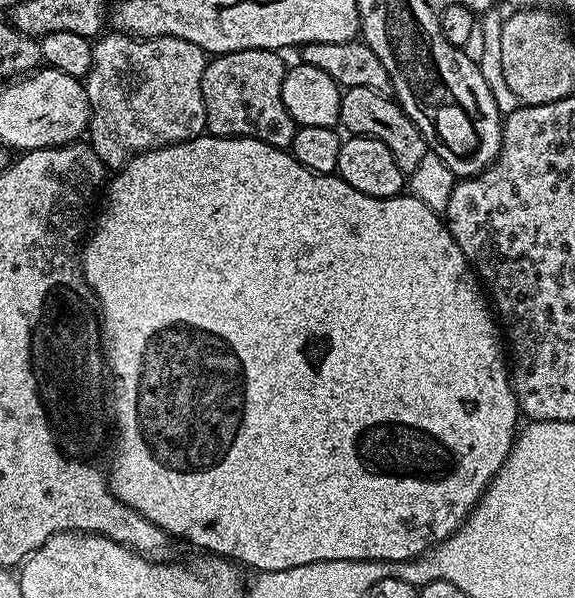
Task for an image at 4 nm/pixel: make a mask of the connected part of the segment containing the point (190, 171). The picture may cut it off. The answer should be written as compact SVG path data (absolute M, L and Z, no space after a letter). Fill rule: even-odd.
M237 138L235 155L187 155L187 151L191 151L191 139L184 143L171 143L167 147L150 148L133 156L125 166L118 168L112 174L115 176L112 179L110 176L106 184L107 200L103 203L103 212L96 223L94 220L93 230L86 236L81 247L83 281L97 300L97 307L101 312L101 331L105 336L105 363L109 368L110 378L111 375L115 378L113 427L114 430L115 427L119 430L119 456L116 457L115 464L112 467L110 464L109 467L109 486L112 493L125 505L137 509L137 513L156 523L168 536L175 538L176 535L177 538L200 547L203 550L200 552L210 553L220 559L230 559L244 568L255 567L256 572L293 569L297 565L309 565L317 561L376 559L386 563L404 563L407 559L419 558L441 541L448 539L479 504L479 499L487 491L491 479L505 465L515 443L517 428L520 426L519 419L521 420L519 402L511 386L505 347L497 330L496 316L489 306L488 296L480 280L467 262L465 253L461 253L461 245L457 245L457 241L451 236L451 230L441 218L440 212L429 209L429 205L425 205L414 195L400 193L388 199L378 199L365 193L357 193L357 189L353 189L353 185L339 178L338 174L322 175L305 169L305 165L301 165L291 156L290 150L265 145L265 141Z

